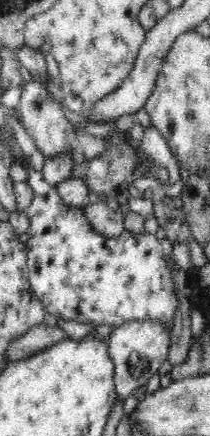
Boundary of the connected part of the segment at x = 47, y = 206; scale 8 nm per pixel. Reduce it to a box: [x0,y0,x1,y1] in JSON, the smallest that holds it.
[22,161,179,331]

